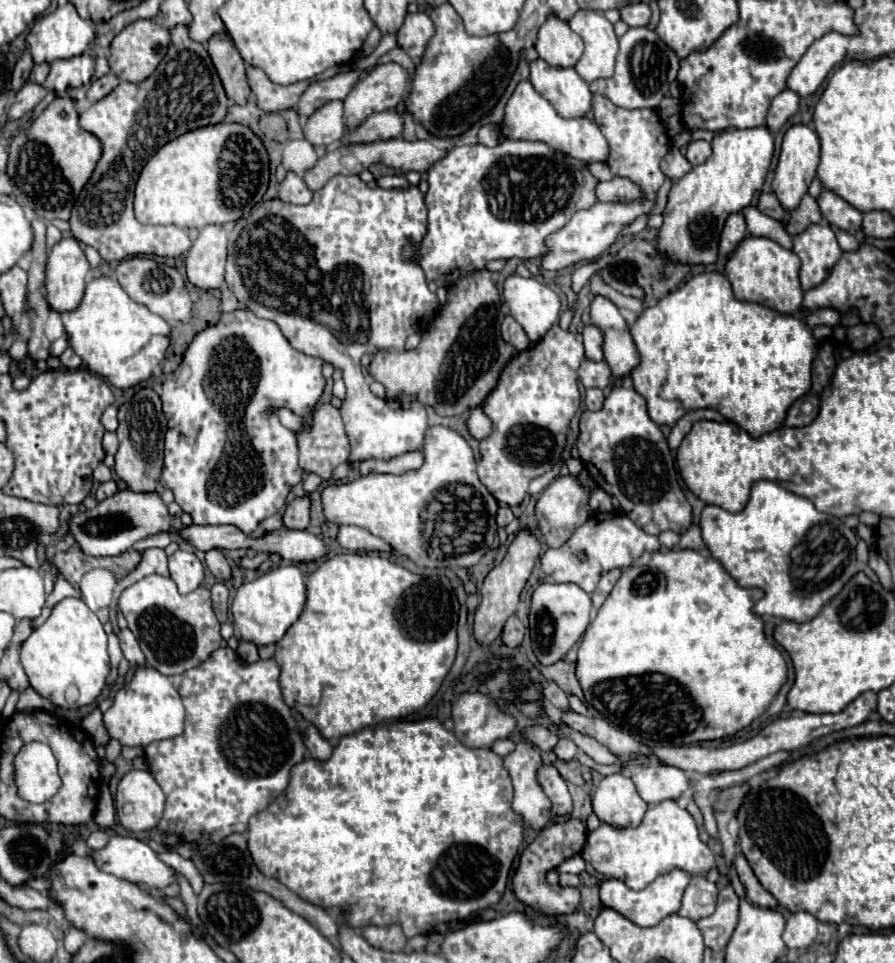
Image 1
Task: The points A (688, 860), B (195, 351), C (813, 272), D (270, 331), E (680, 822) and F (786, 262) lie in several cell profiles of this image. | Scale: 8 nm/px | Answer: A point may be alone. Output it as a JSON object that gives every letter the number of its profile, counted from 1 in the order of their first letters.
{"A":1,"B":2,"C":3,"D":2,"E":1,"F":4}

